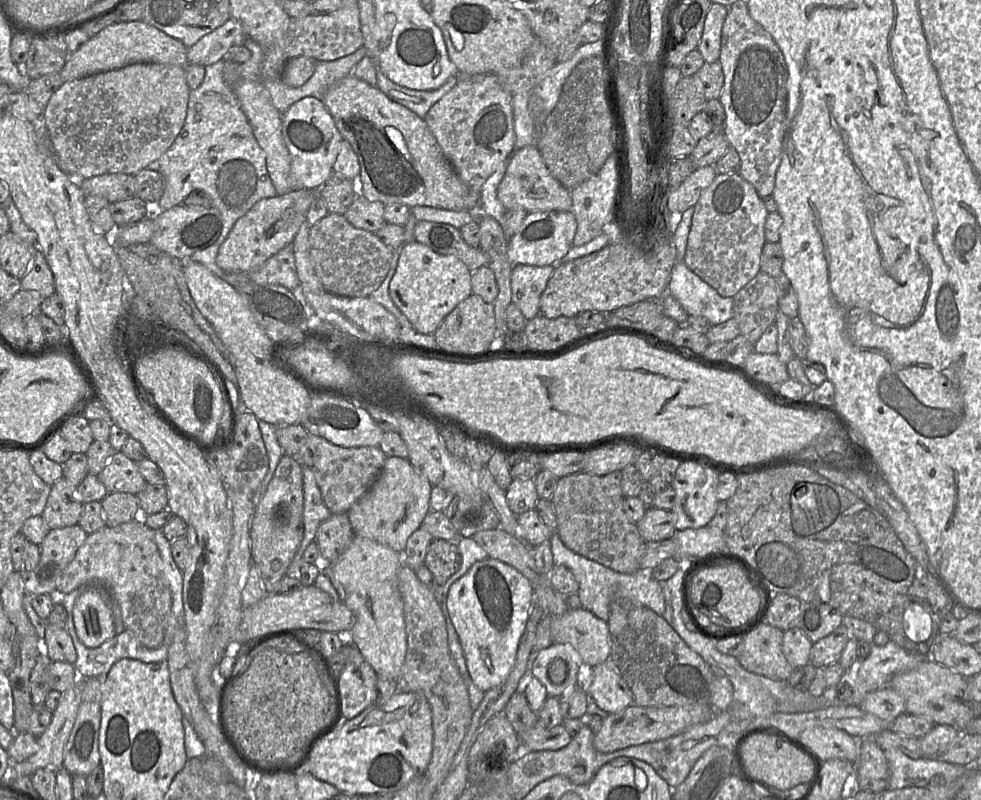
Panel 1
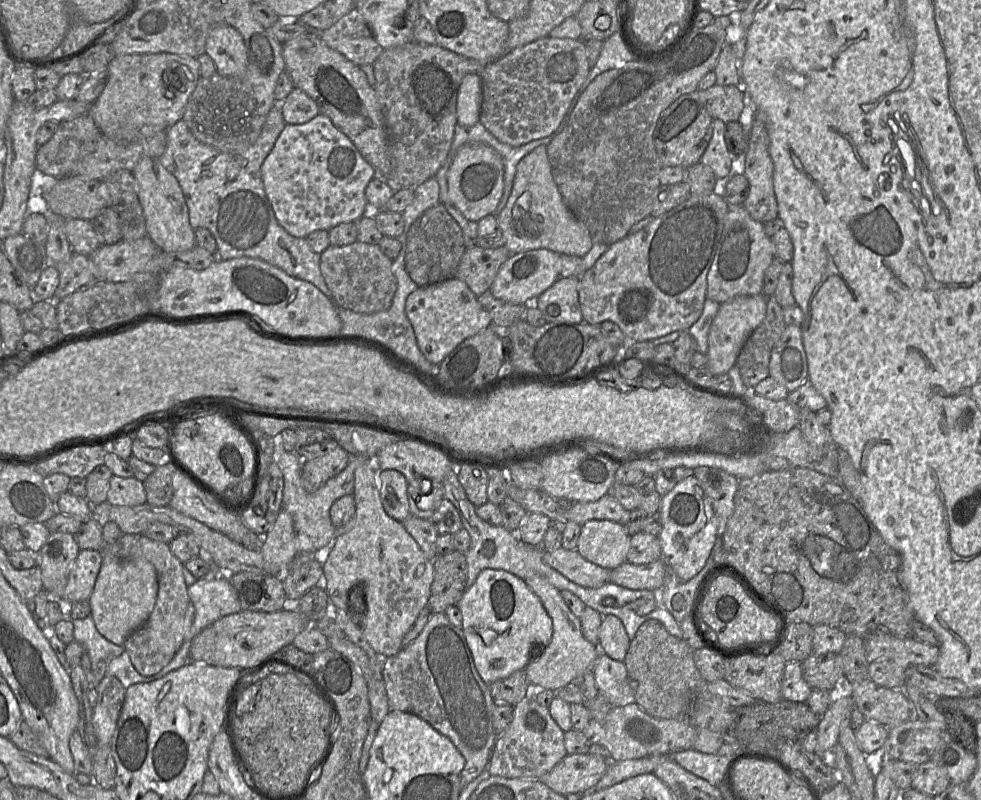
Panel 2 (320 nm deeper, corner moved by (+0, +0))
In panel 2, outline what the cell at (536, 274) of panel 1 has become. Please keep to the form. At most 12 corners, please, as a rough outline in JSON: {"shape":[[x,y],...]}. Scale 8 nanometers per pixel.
{"shape":[[560,277],[530,304],[547,322],[582,323],[579,277]]}

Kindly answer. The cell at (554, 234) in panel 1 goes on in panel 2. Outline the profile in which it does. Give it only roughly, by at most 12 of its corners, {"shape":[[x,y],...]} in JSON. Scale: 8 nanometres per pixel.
{"shape":[[560,253],[510,254],[490,287],[528,305],[559,279]]}

